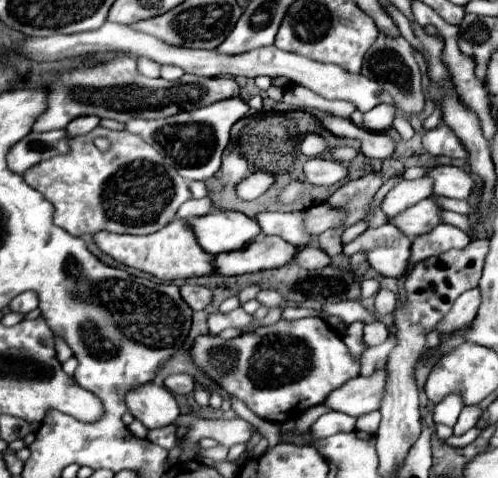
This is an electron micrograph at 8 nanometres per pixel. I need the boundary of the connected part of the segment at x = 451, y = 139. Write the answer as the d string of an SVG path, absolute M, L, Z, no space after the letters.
M445 123L425 133L423 147L431 155L445 155L445 157L451 157L451 159L455 159L455 157L467 159L469 157L463 143L455 137L455 133Z

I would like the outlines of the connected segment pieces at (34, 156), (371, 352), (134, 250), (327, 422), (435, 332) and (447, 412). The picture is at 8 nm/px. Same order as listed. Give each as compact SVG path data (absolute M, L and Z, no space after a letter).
M63 129L47 133L29 133L7 151L7 167L15 173L25 173L29 167L41 163L43 159L67 153L67 139L67 131Z
M389 325L387 329L389 329L387 341L381 343L381 345L377 345L377 347L369 347L369 349L363 353L363 357L361 357L361 371L359 371L359 373L371 375L371 373L375 371L375 365L377 365L379 361L387 361L391 349L393 349L395 343L397 343L397 327L395 327L395 325Z
M175 219L167 227L163 227L157 233L145 235L145 237L133 237L133 235L115 235L101 231L95 235L95 241L101 251L111 255L115 261L135 267L139 271L151 273L157 279L173 281L173 279L189 279L189 277L201 277L201 275L213 275L215 273L215 255L203 251L195 239L195 233L191 231L191 225L187 219Z
M331 411L327 415L321 415L313 425L311 425L311 435L315 435L315 439L327 437L327 435L335 435L341 431L353 431L355 429L355 421L351 419L351 415L343 415L337 411Z
M479 287L469 289L467 293L461 293L453 303L451 311L431 329L431 333L427 333L427 349L435 351L441 343L441 335L471 323L471 319L475 319L477 309L479 309Z
M451 393L451 395L447 395L447 399L443 399L435 405L433 421L445 423L445 425L455 425L463 407L465 407L465 403L463 403L463 399L459 399L459 393Z

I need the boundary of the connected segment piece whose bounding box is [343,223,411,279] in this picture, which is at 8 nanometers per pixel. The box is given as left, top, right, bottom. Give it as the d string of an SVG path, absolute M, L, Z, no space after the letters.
M391 223L377 229L369 227L357 239L343 245L347 257L357 251L365 251L371 267L383 277L401 279L411 265L407 263L411 257L411 239Z

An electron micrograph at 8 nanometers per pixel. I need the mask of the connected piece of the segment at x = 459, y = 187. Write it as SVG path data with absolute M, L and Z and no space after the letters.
M435 167L429 173L435 179L433 193L441 197L451 197L451 199L467 199L473 189L475 181L471 179L469 173L465 173L459 167Z

